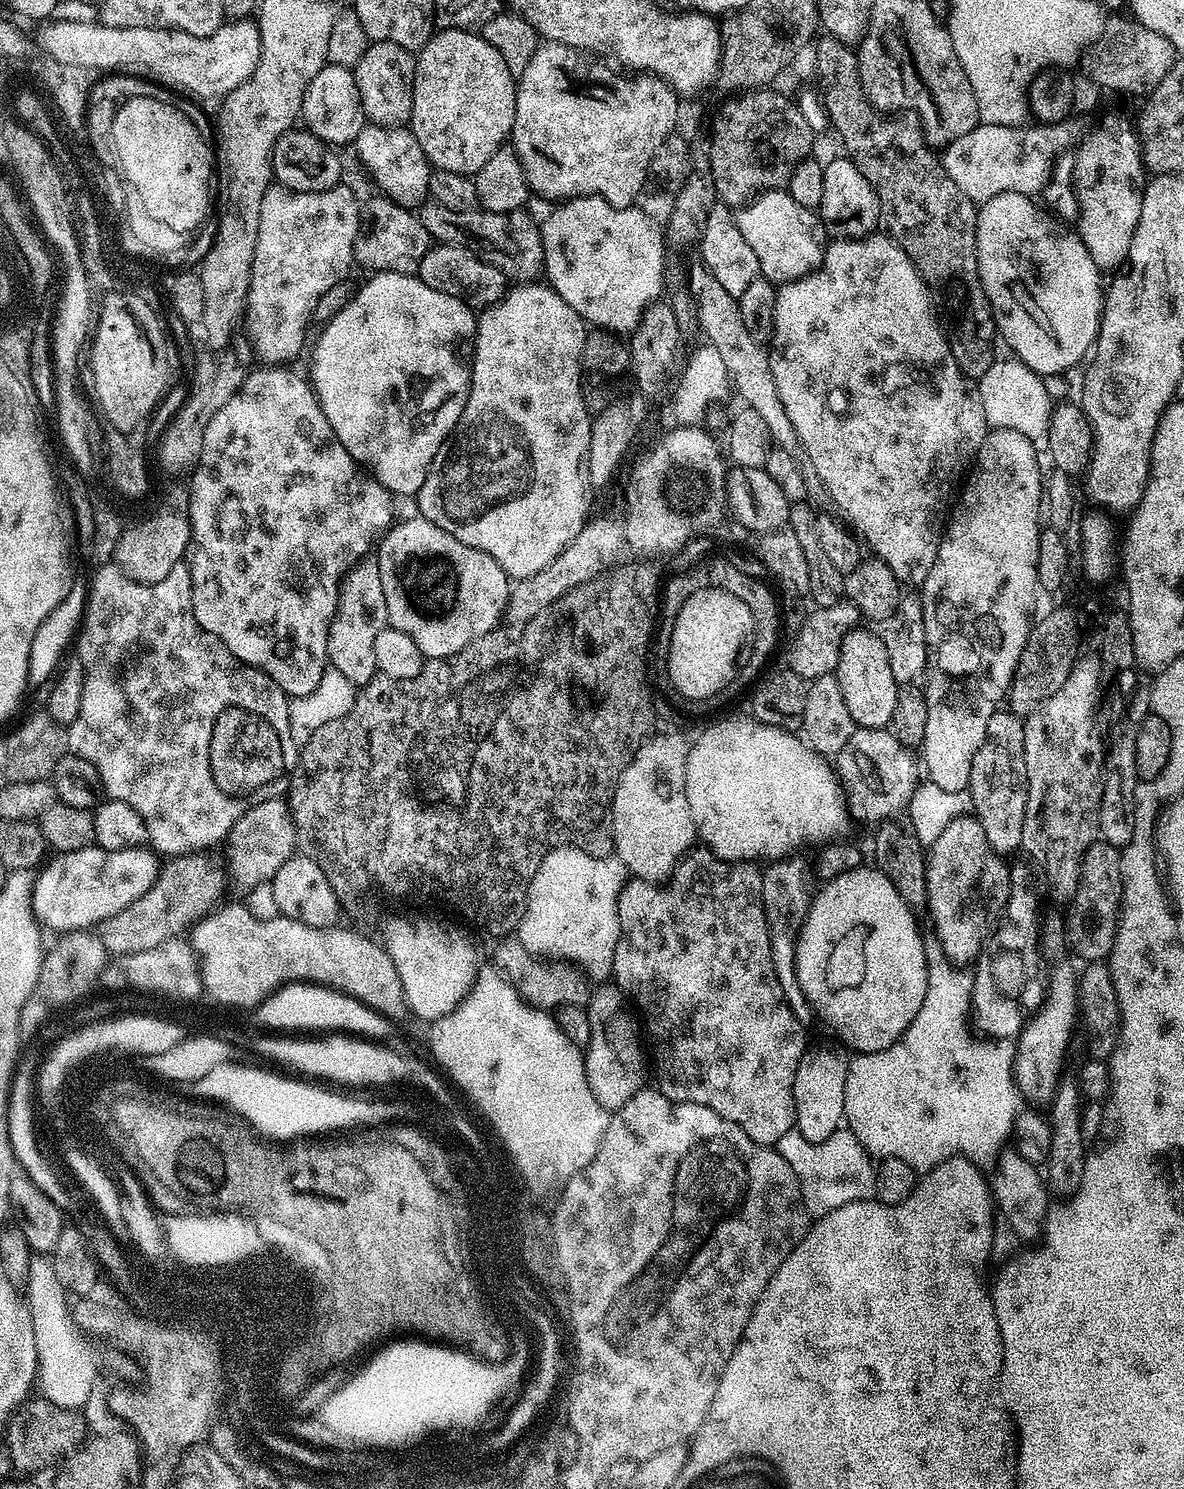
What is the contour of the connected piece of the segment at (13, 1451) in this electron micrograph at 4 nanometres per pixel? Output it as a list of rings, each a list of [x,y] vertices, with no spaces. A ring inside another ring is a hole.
[[[43,1398],[29,1399],[26,1407],[9,1419],[6,1429],[8,1456],[12,1459],[13,1466],[20,1471],[17,1473],[44,1472],[52,1467],[55,1469],[65,1457],[75,1453],[86,1440],[84,1420],[80,1415],[77,1409],[56,1406],[54,1402]]]

